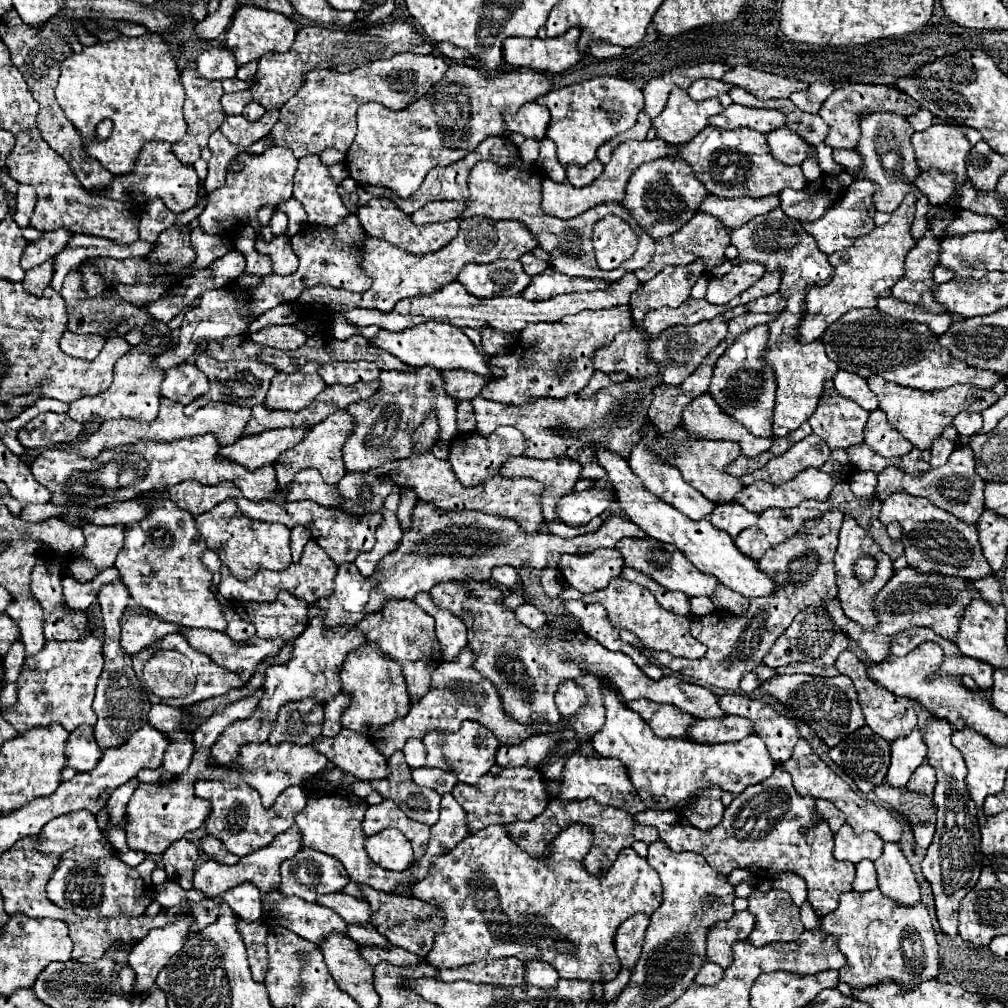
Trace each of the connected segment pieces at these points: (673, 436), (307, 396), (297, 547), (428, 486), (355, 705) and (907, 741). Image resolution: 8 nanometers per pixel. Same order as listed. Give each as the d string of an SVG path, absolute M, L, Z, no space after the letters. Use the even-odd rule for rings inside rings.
M679 426L671 434L657 434L655 452L659 452L659 456L663 456L663 460L667 460L669 464L675 464L675 468L679 468L679 472L683 474L685 482L699 490L713 504L733 502L735 496L745 488L739 478L729 476L725 470L725 462L733 462L739 456L737 444L731 444L727 440L707 440L707 442L695 440L695 444L691 444L683 428Z
M307 362L293 374L277 374L271 380L265 406L269 410L303 410L327 386L319 376L319 362Z
M295 526L291 530L291 554L293 554L293 562L299 562L301 552L305 548L305 544L311 540L311 532L307 532L307 528L303 526Z
M431 452L425 454L411 454L405 460L399 462L387 462L381 468L373 468L371 472L347 472L339 486L339 494L343 500L351 500L365 508L365 512L379 512L383 508L385 498L391 492L405 494L415 492L419 502L429 502L439 510L445 512L463 512L463 510L479 510L485 514L501 516L507 520L515 520L525 534L539 532L543 524L541 508L539 508L539 492L541 484L531 478L505 478L495 476L495 480L487 480L487 484L479 484L479 488L463 488L459 480L455 480L455 474L451 472L451 464L445 460L437 460ZM363 490L371 492L369 500L363 500Z
M357 648L349 652L339 672L339 678L343 684L343 694L347 694L351 702L341 714L341 726L357 734L371 736L375 730L383 728L391 720L405 716L407 708L411 706L403 672L399 672L399 666L391 664L391 660L383 660L383 656L375 652L375 648Z
M915 728L907 738L899 738L891 744L891 766L885 784L905 786L911 774L925 762L927 746L921 740L919 728Z

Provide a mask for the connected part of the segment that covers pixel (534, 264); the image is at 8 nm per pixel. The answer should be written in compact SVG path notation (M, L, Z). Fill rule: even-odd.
M531 254L521 256L521 258L519 258L519 262L523 264L523 270L525 270L529 276L535 276L535 274L539 274L539 272L543 272L543 270L547 268L547 262L537 260L537 258L535 258L535 256L531 256Z

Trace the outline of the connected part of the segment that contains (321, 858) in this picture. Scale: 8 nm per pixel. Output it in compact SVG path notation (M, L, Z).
M301 848L297 852L297 856L285 860L281 864L281 884L279 884L279 894L283 896L299 896L307 902L315 902L321 894L329 894L329 892L341 892L341 888L349 882L349 876L343 868L343 864L339 864L339 860L335 860L329 854L311 850L311 848Z

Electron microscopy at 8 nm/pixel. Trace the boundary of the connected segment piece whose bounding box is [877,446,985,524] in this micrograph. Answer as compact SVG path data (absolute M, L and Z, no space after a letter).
M959 446L959 448L955 448L955 452L951 452L947 464L943 464L939 468L931 468L929 472L925 472L921 476L905 474L905 472L897 470L895 466L885 468L879 474L877 498L885 500L891 492L903 490L903 492L909 492L913 496L929 498L935 506L951 512L953 516L957 516L965 524L977 524L979 516L985 510L985 506L983 506L983 486L985 486L985 482L975 474L975 458L973 458L971 448L969 446Z

